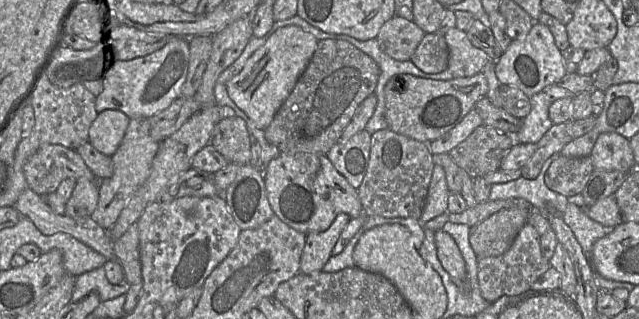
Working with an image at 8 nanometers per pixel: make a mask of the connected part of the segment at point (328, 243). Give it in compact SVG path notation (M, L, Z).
M340 213L331 226L322 232L309 232L301 255L300 272L310 274L323 270L331 257L333 248L351 217Z

